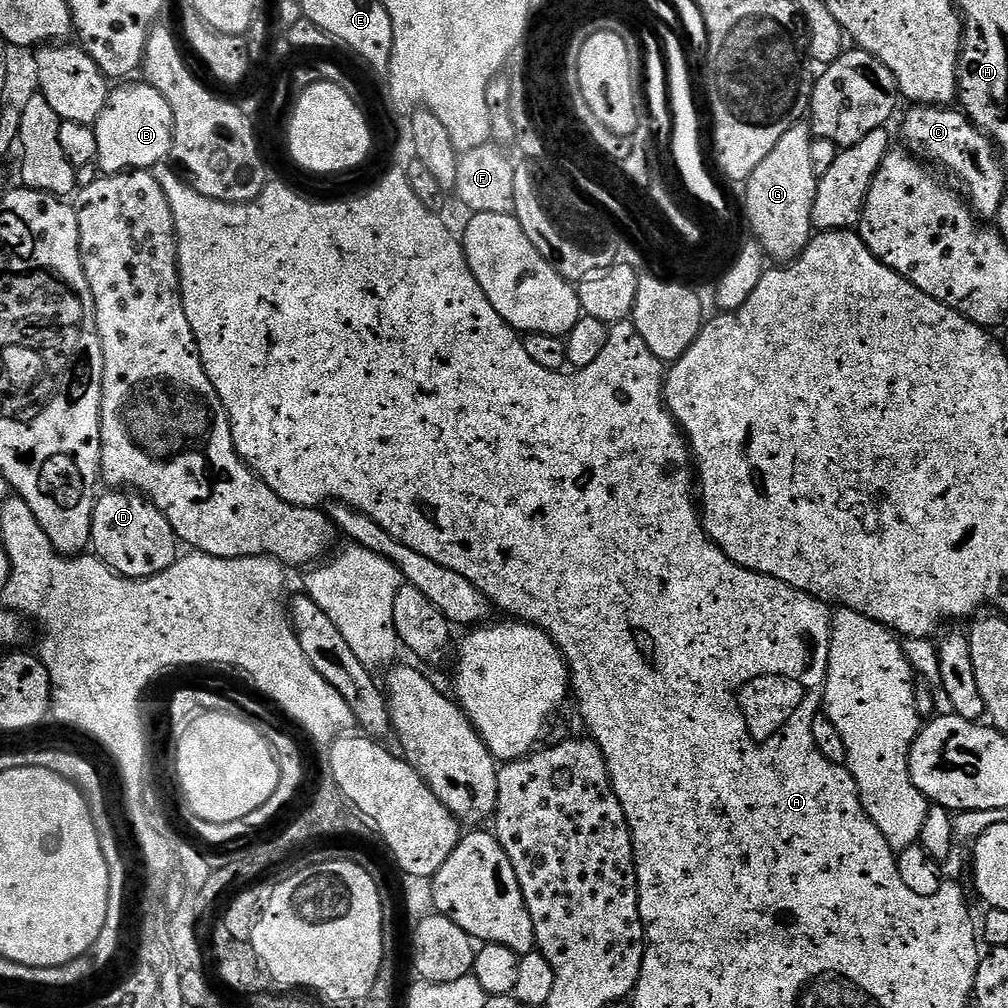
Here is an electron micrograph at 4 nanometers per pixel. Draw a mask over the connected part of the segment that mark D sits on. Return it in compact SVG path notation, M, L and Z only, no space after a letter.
M108 490L101 495L94 506L92 515L92 543L91 551L107 568L131 580L145 580L154 574L162 574L162 570L169 568L178 559L178 541L170 522L149 502L147 496L141 496L135 490Z

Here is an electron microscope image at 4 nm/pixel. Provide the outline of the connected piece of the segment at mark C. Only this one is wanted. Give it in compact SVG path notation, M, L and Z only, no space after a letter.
M912 106L909 109L904 116L904 125L900 128L904 135L903 143L917 157L925 161L933 160L934 163L941 164L950 175L957 176L968 191L967 199L977 217L995 217L998 206L1006 195L1004 168L1000 165L1001 157L998 155L997 145L987 134L981 132L963 111L955 107Z

